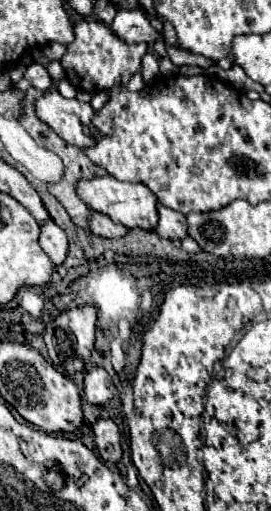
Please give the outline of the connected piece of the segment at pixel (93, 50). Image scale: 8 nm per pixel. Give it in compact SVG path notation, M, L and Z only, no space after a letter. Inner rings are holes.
M86 17L74 27L76 39L68 45L66 55L60 59L62 67L66 71L66 77L76 89L88 91L88 93L98 93L104 89L110 89L114 85L126 87L130 77L140 71L140 61L144 53L148 51L146 43L136 43L128 45L120 41L100 19Z

